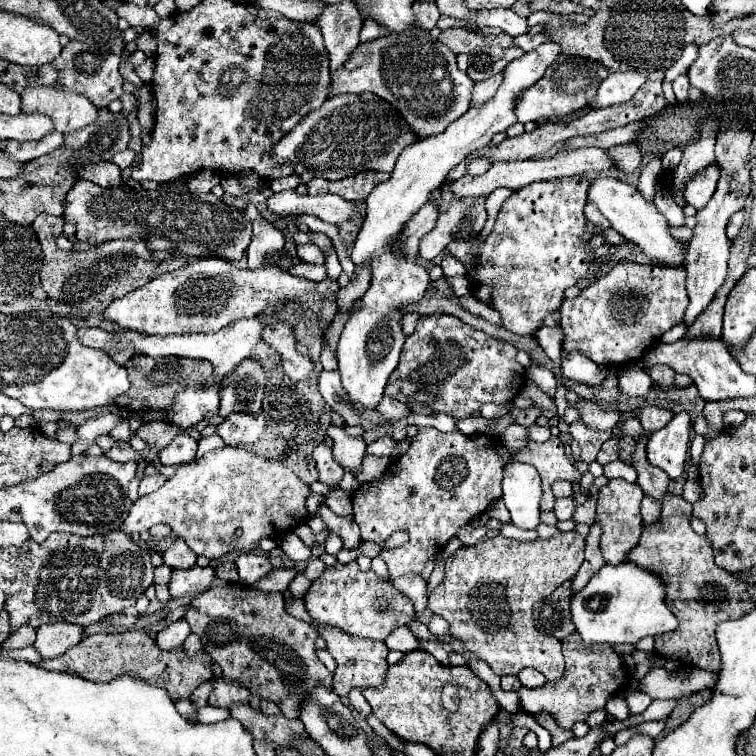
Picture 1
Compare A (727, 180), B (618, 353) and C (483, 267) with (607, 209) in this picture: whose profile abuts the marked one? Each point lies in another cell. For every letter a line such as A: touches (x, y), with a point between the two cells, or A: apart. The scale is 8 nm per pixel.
A: touches (684, 254)
B: touches (670, 265)
C: touches (586, 190)

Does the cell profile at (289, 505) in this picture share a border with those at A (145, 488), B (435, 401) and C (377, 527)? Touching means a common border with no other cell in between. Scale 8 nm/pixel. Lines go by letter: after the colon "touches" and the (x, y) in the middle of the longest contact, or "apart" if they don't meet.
A: touches (155, 490)
B: apart
C: apart

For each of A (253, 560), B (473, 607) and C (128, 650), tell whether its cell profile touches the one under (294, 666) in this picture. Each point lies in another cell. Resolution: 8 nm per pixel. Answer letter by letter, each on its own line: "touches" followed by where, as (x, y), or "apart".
A: touches (245, 585)
B: apart
C: touches (207, 656)

